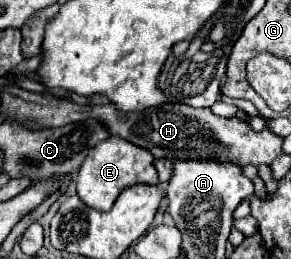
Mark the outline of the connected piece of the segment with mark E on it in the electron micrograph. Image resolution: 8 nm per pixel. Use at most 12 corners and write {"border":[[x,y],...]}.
{"border":[[117,135],[77,173],[77,195],[109,211],[135,183],[157,185],[153,155]]}

